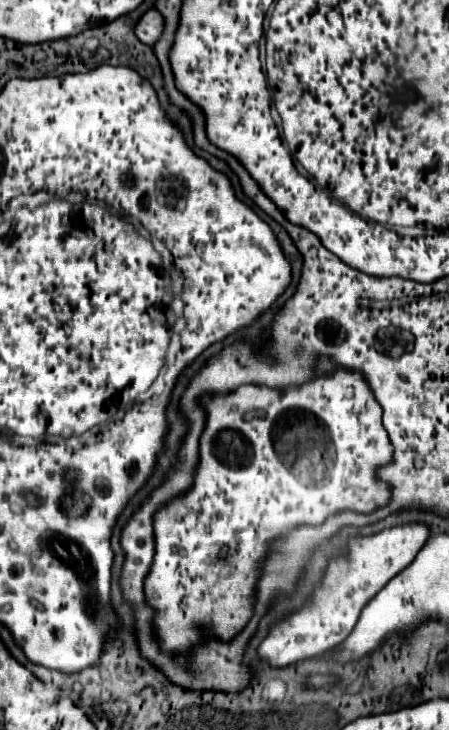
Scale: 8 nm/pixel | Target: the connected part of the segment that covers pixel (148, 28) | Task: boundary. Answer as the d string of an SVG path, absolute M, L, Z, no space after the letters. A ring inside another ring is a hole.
M152 8L146 12L146 16L140 18L138 28L136 28L136 36L144 44L154 46L158 42L158 38L162 36L162 28L164 28L164 18L160 16L160 12L156 8Z

